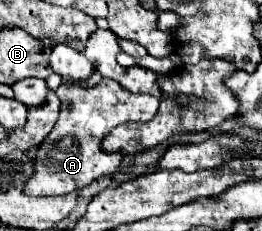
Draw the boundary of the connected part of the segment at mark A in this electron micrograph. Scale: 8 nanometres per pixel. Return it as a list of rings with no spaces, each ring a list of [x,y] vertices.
[[[103,78],[95,88],[79,88],[73,84],[61,84],[57,88],[57,96],[61,100],[59,118],[51,130],[51,134],[39,146],[39,154],[35,160],[35,174],[27,182],[27,192],[31,196],[45,194],[65,194],[77,188],[87,186],[89,182],[113,174],[123,160],[123,154],[107,154],[101,150],[103,138],[119,124],[125,122],[145,122],[151,120],[159,108],[159,100],[151,94],[131,94],[123,90],[119,82],[111,78]]]

